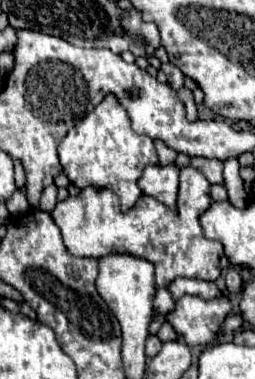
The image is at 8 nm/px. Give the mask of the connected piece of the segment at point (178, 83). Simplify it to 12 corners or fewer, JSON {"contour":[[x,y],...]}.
{"contour":[[165,63],[167,75],[171,89],[183,87],[183,73],[175,65]]}

